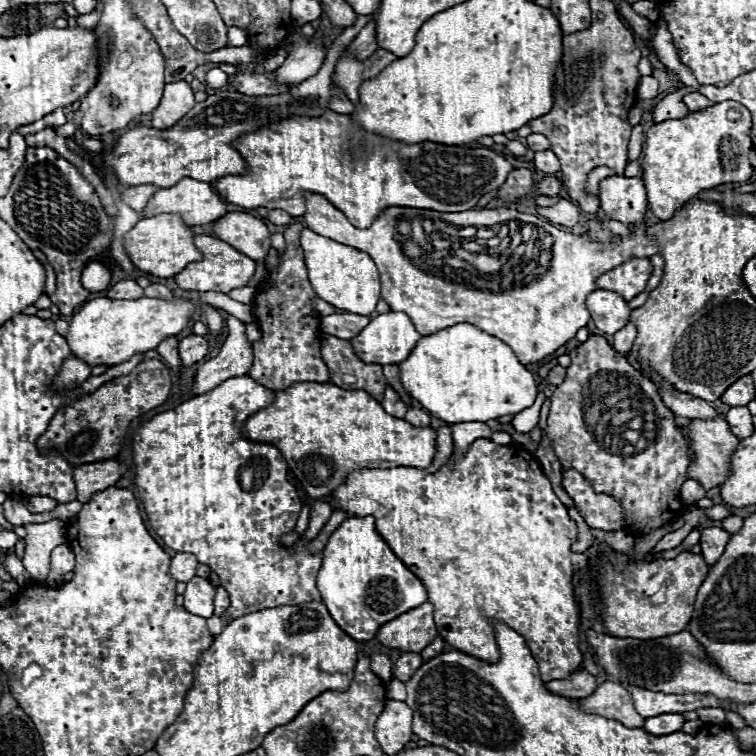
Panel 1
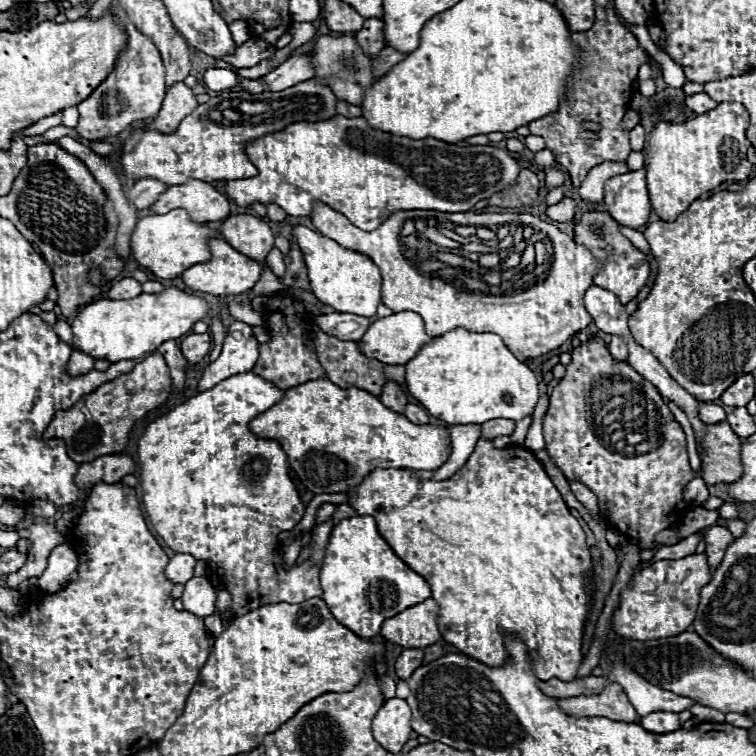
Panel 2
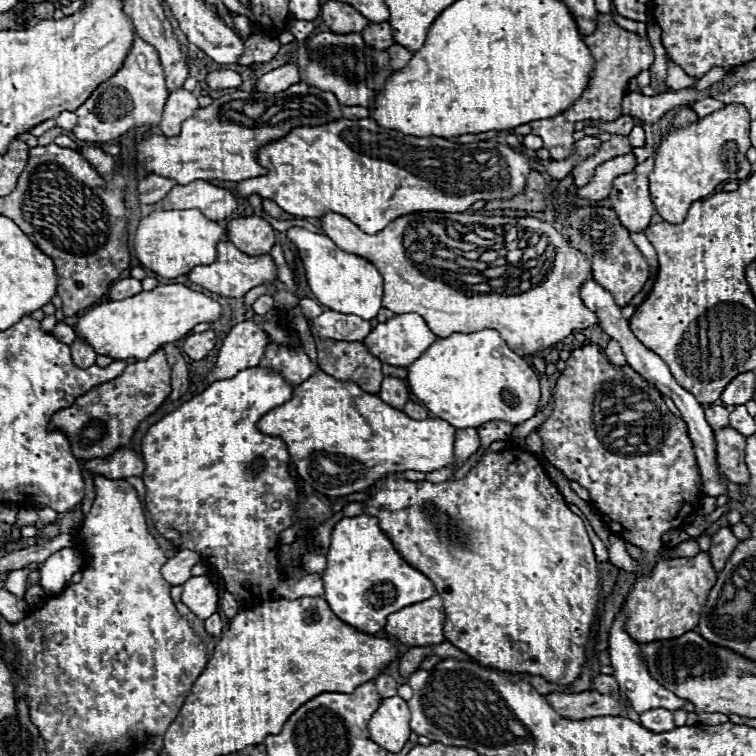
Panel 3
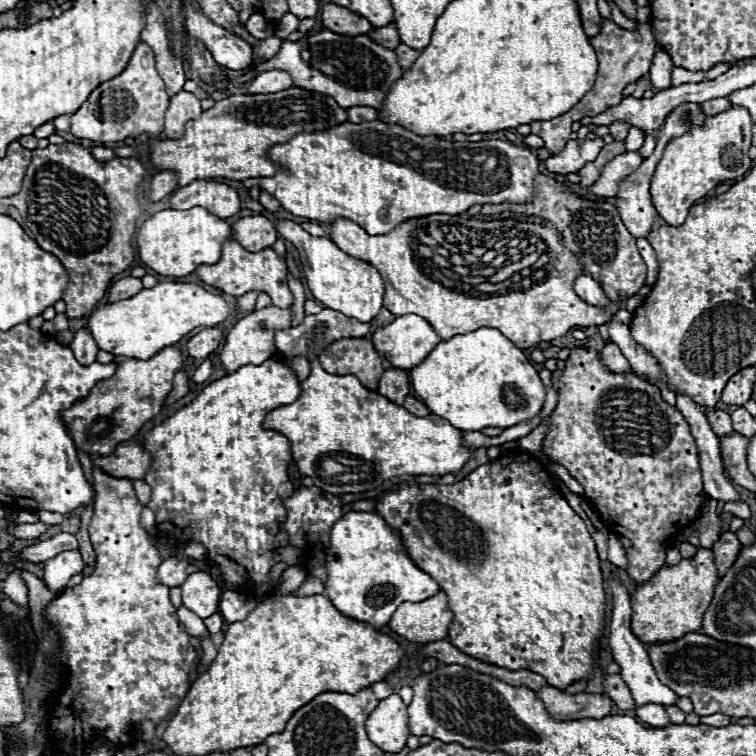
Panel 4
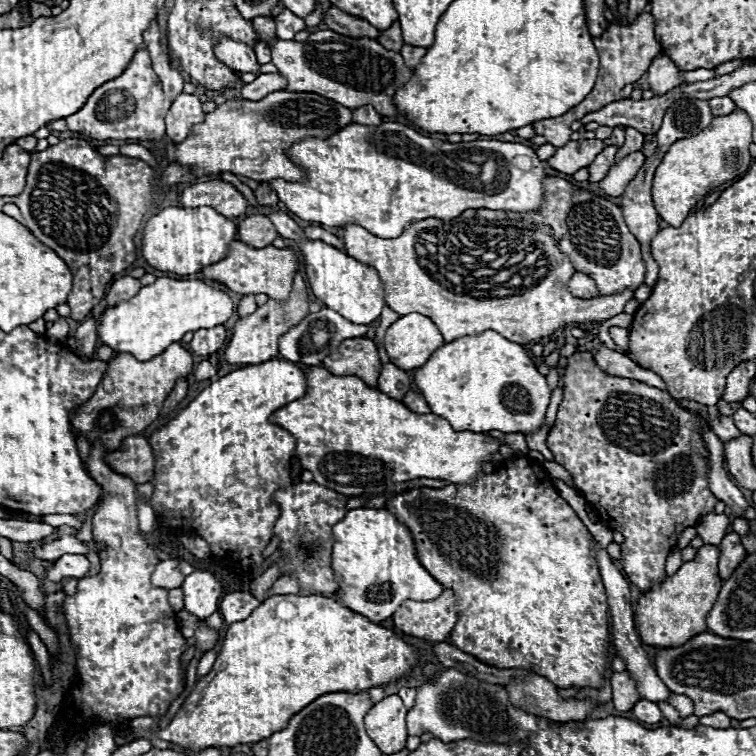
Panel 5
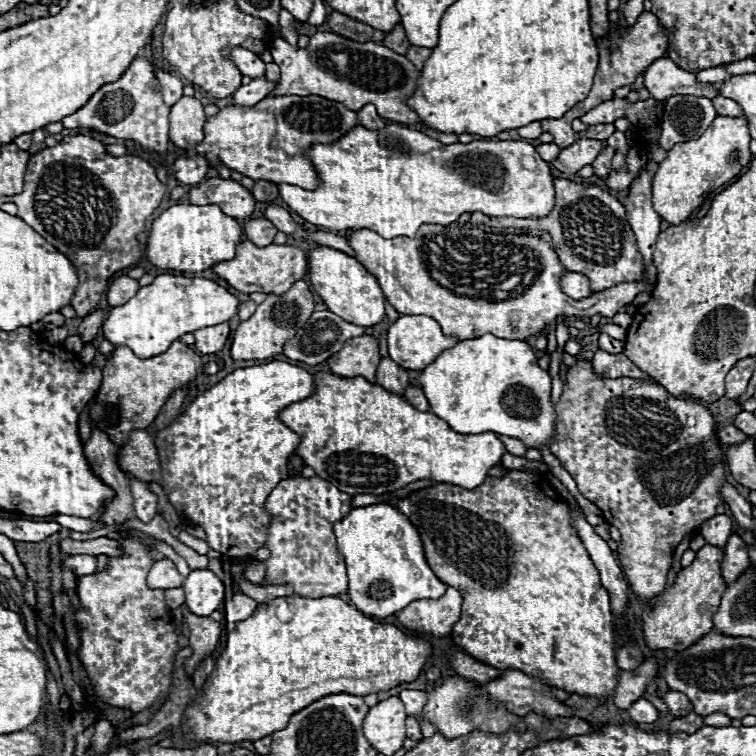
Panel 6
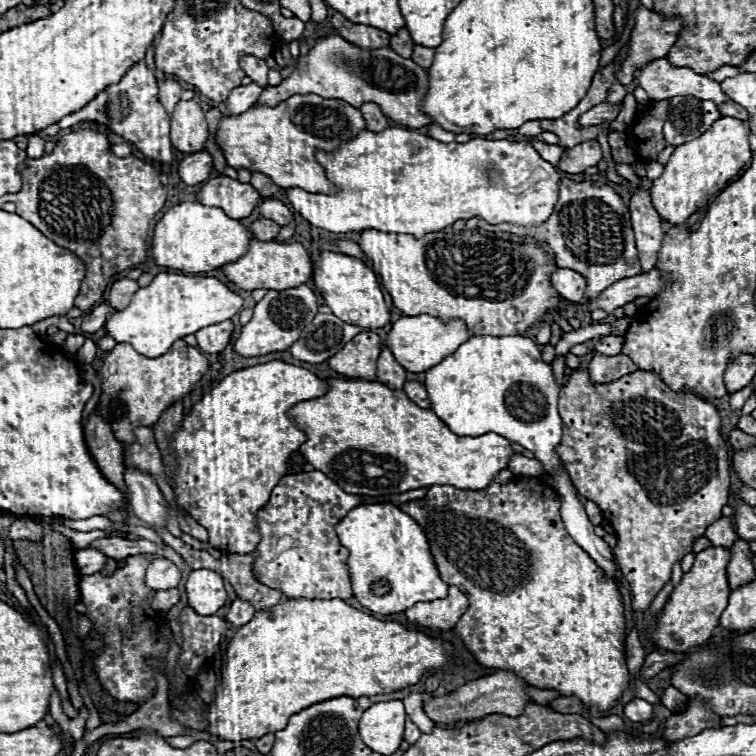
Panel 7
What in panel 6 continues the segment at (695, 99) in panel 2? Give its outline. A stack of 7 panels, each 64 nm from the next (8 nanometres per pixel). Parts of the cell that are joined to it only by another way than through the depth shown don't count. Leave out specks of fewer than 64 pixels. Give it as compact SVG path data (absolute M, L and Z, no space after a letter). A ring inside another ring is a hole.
M718 96L712 102L714 102L714 108L718 110L720 116L742 116L744 114L744 110L734 100L730 100L730 98Z

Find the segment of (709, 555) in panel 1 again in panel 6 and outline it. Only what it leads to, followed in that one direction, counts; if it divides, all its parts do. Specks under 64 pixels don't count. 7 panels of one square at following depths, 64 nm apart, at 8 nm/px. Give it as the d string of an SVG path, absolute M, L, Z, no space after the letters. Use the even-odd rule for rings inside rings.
M732 534L726 548L724 548L724 560L722 560L722 576L728 584L734 584L740 574L744 574L750 568L750 558L748 558L748 546L746 542L738 536Z

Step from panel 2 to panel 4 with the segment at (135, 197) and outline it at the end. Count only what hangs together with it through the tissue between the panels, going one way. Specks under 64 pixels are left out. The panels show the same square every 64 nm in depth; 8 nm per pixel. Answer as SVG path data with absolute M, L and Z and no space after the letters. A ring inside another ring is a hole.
M164 170L160 174L156 174L150 184L148 184L148 194L150 194L150 200L152 202L158 202L162 200L166 194L170 194L178 184L178 174L172 172L172 170Z

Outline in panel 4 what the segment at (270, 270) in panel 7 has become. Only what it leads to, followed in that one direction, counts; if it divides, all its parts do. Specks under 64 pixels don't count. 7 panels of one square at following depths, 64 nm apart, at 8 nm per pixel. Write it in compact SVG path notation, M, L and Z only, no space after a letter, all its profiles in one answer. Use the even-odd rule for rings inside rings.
M228 240L222 248L222 258L216 264L202 264L196 268L196 274L200 276L202 282L220 288L226 294L232 296L242 296L246 292L258 290L258 292L266 292L272 298L272 304L276 306L292 306L294 296L288 288L288 264L284 256L278 256L274 252L274 248L264 248L258 252L248 252L244 250L236 240Z

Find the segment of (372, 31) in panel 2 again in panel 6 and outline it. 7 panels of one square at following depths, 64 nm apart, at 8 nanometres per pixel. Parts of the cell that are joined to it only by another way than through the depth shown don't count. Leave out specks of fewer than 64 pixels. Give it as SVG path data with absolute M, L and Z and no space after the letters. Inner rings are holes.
M396 26L392 32L386 34L384 46L388 46L390 50L394 50L394 52L398 52L398 54L404 56L406 50L408 50L412 44L408 42L408 38L406 38L406 34L404 34L404 28L402 28L402 26Z

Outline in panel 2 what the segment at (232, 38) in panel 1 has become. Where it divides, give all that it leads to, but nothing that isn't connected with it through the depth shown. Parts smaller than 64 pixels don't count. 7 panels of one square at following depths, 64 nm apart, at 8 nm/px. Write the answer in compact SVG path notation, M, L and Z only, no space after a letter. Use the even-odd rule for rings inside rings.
M234 20L232 24L230 24L230 32L232 32L232 38L234 38L234 42L240 46L242 42L246 42L246 38L250 38L252 34L250 34L250 30L248 30L248 24L244 22L244 20Z

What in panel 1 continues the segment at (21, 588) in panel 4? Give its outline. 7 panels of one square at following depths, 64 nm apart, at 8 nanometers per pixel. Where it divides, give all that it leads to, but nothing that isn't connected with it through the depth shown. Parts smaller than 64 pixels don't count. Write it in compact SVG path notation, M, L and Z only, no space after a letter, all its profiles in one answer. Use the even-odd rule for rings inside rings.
M50 520L44 524L26 524L26 552L24 570L30 578L46 578L50 570L50 552L66 542L66 532L60 520Z

